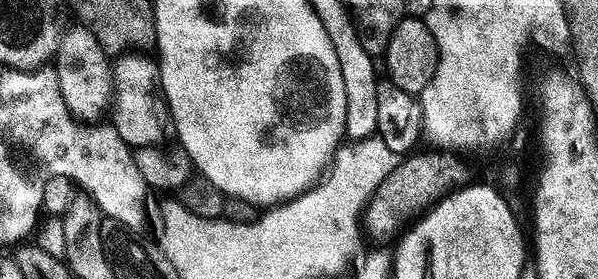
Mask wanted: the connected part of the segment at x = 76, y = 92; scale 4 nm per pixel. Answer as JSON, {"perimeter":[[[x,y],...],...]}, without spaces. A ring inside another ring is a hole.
{"perimeter":[[[88,26],[81,28],[69,27],[62,33],[62,38],[57,47],[55,57],[55,71],[59,90],[63,94],[63,102],[69,108],[69,115],[81,122],[97,122],[101,115],[110,111],[113,102],[113,66],[111,57],[99,46],[99,42],[94,38],[93,32]]]}

